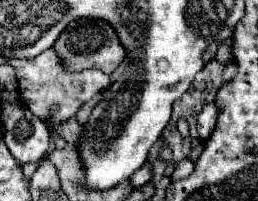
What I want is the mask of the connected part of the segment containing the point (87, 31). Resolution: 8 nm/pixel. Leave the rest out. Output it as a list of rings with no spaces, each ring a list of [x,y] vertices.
[[[81,18],[81,20],[67,24],[67,30],[63,30],[63,34],[59,34],[53,50],[57,52],[57,56],[63,64],[63,70],[67,70],[67,72],[99,68],[101,72],[111,74],[117,68],[117,64],[125,58],[125,50],[119,46],[119,40],[115,40],[111,26],[107,26],[107,22],[95,22],[89,18]]]

